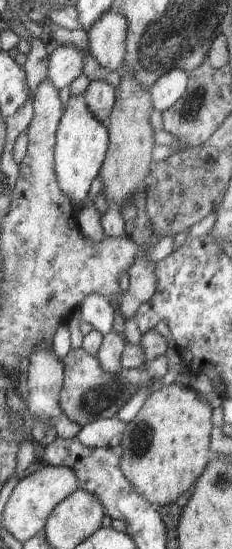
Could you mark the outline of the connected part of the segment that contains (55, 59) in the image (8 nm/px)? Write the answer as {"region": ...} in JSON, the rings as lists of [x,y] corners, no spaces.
{"region":[[[54,46],[54,48],[50,48],[46,74],[48,81],[58,91],[65,89],[65,87],[69,87],[71,83],[82,74],[85,54],[89,55],[89,51],[87,53],[81,52],[70,46]]]}

